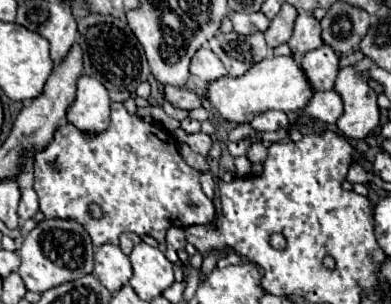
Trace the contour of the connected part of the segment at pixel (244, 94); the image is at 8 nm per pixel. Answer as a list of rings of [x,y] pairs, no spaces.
[[[266,57],[260,63],[254,63],[240,77],[226,75],[206,85],[206,99],[218,115],[230,123],[250,123],[258,113],[268,109],[278,109],[284,113],[300,111],[310,97],[310,85],[306,85],[306,77],[302,77],[302,69],[298,69],[294,57]]]

